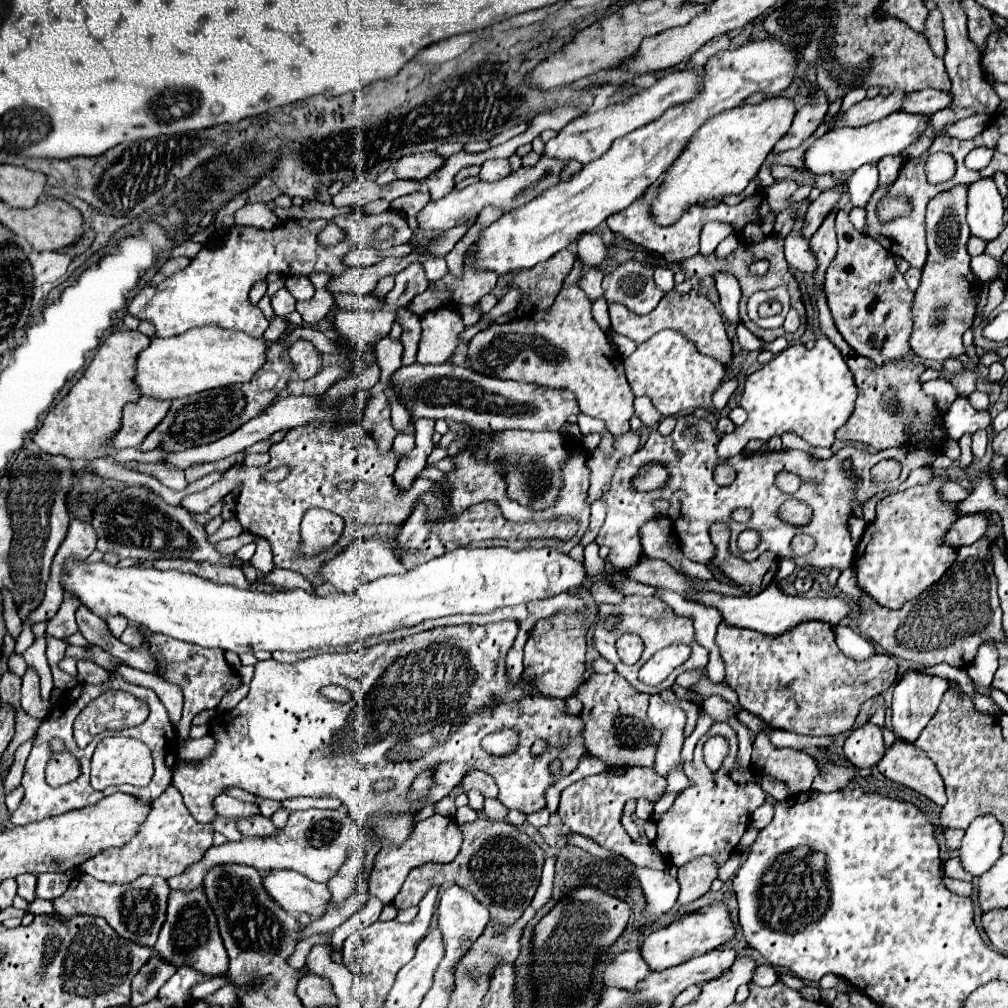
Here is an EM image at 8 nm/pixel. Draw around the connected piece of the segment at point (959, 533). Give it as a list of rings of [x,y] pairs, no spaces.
[[[985,512],[979,514],[967,514],[959,516],[959,520],[951,526],[951,530],[945,536],[945,544],[949,546],[969,546],[977,542],[989,528],[989,516]]]

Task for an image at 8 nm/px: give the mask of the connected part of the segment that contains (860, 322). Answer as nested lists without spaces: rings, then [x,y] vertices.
[[[837,210],[835,230],[839,250],[825,274],[825,294],[837,330],[859,356],[865,356],[875,364],[911,360],[913,350],[909,348],[909,336],[915,294],[897,270],[891,252],[877,240],[857,232],[851,226],[847,210]]]

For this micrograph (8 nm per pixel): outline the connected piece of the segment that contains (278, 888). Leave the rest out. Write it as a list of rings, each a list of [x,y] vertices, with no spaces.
[[[271,870],[263,876],[263,888],[291,916],[309,914],[319,918],[325,914],[329,902],[329,890],[325,884],[317,884],[307,876],[293,870]]]

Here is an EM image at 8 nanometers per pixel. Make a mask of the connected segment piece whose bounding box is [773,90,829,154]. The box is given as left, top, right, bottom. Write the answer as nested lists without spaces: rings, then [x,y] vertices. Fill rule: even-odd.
[[[819,90],[819,96],[817,96],[817,102],[815,104],[805,104],[799,108],[799,112],[795,114],[795,120],[791,124],[791,132],[785,134],[781,138],[781,142],[775,144],[773,152],[779,154],[779,152],[785,152],[785,150],[791,150],[791,148],[797,148],[803,140],[807,140],[821,124],[823,116],[827,114],[827,98],[825,94]]]

